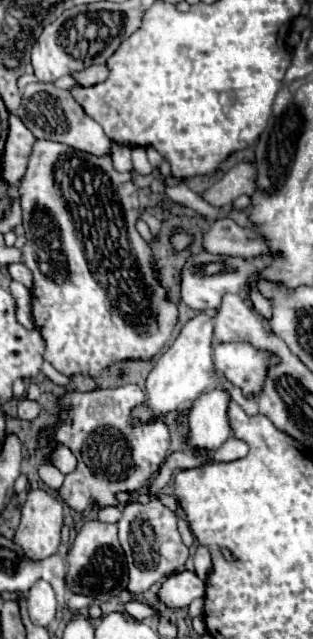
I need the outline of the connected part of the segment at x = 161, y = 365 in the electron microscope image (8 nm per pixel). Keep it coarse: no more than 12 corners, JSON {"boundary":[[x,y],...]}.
{"boundary":[[198,313],[158,357],[142,423],[188,409],[202,391],[226,385],[250,415],[258,403],[214,367],[214,323]]}

